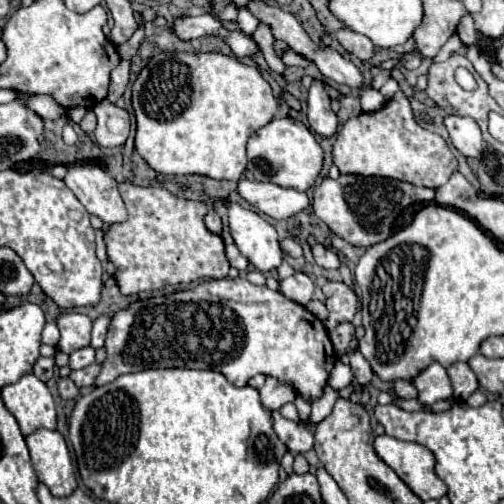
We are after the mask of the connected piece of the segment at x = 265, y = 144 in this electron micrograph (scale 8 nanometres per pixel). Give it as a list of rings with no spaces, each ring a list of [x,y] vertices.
[[[274,118],[248,140],[248,170],[260,182],[306,192],[322,170],[322,148],[310,128],[294,118]]]

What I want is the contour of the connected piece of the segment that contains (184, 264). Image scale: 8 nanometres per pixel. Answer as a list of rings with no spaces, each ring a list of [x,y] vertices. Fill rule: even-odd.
[[[122,182],[118,190],[126,204],[128,220],[110,226],[104,232],[104,242],[108,258],[116,266],[116,282],[122,294],[130,296],[160,290],[166,284],[228,276],[230,266],[224,254],[224,242],[204,224],[208,212],[204,202],[174,196],[160,186],[144,188]]]

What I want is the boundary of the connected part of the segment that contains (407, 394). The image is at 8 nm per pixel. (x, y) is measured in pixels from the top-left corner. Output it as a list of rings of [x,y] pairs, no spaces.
[[[394,382],[392,388],[400,398],[416,398],[416,388],[410,382]]]

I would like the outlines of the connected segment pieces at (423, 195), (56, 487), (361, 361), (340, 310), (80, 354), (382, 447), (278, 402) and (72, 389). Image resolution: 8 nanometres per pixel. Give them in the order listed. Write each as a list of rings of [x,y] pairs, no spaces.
[[[342,174],[338,180],[324,178],[320,186],[314,190],[314,214],[328,224],[332,232],[342,236],[354,246],[372,246],[386,240],[392,234],[392,222],[402,212],[402,208],[414,202],[432,202],[434,190],[420,188],[408,182],[380,178],[380,176],[356,176]]]
[[[42,428],[42,430],[36,430],[30,436],[26,436],[26,444],[28,444],[28,450],[30,450],[32,466],[36,470],[38,480],[44,482],[54,496],[68,496],[76,488],[76,476],[74,476],[72,458],[70,458],[64,436],[58,430]]]
[[[352,350],[348,354],[348,362],[350,362],[350,366],[354,370],[354,376],[356,376],[354,382],[366,386],[372,380],[372,370],[370,370],[370,364],[366,362],[366,358],[362,358],[360,350]]]
[[[326,282],[322,288],[326,296],[326,308],[328,318],[324,320],[324,326],[328,332],[332,332],[342,322],[352,322],[356,314],[356,294],[344,284],[344,282]]]
[[[86,346],[86,348],[74,350],[74,352],[70,354],[70,362],[68,362],[68,366],[70,366],[72,370],[78,370],[78,368],[86,368],[86,366],[90,366],[92,362],[94,362],[94,348]]]
[[[382,434],[382,436],[376,436],[374,440],[374,450],[376,454],[398,474],[398,478],[402,478],[402,482],[422,500],[430,500],[430,498],[442,498],[446,494],[446,484],[434,474],[434,454],[424,448],[422,444],[416,444],[416,442],[402,442],[402,440],[396,440],[388,434]]]
[[[268,376],[266,384],[260,388],[260,400],[268,410],[278,410],[286,402],[294,402],[294,398],[296,398],[294,388],[278,378]]]
[[[60,378],[58,380],[58,392],[60,392],[60,396],[64,398],[64,400],[74,400],[74,398],[78,398],[78,388],[76,388],[76,384],[70,380],[70,378]]]

